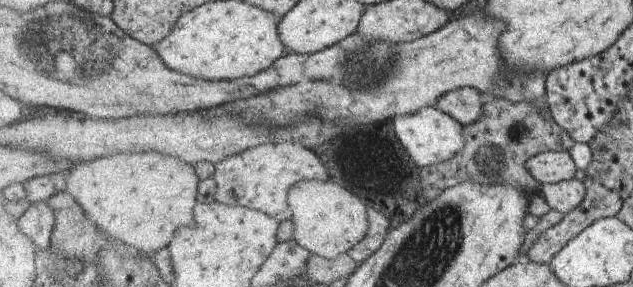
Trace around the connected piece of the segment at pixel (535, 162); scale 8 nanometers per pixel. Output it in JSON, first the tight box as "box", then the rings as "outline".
{"box":[525,151,578,186],"outline":[[[544,151],[528,159],[525,168],[538,185],[543,186],[572,180],[578,166],[570,152]]]}

